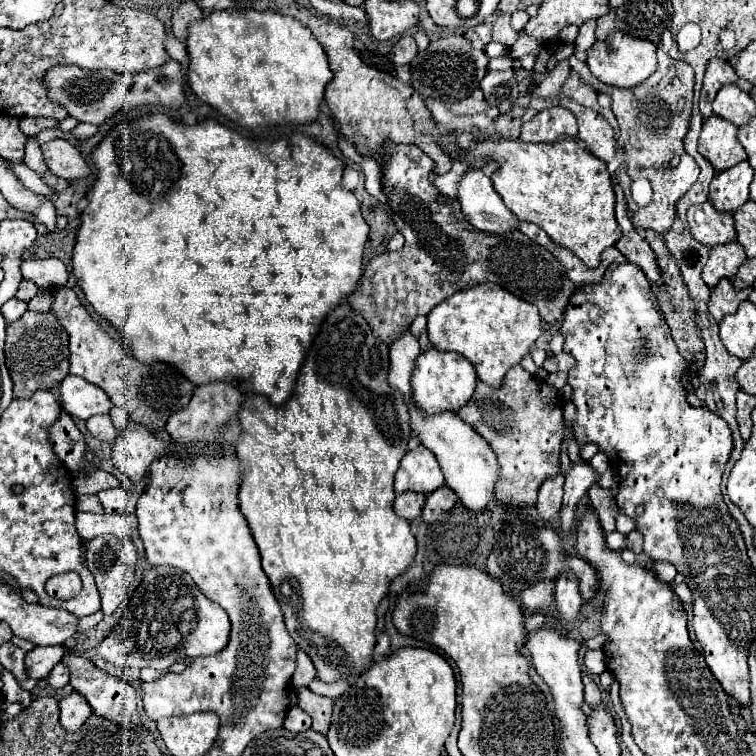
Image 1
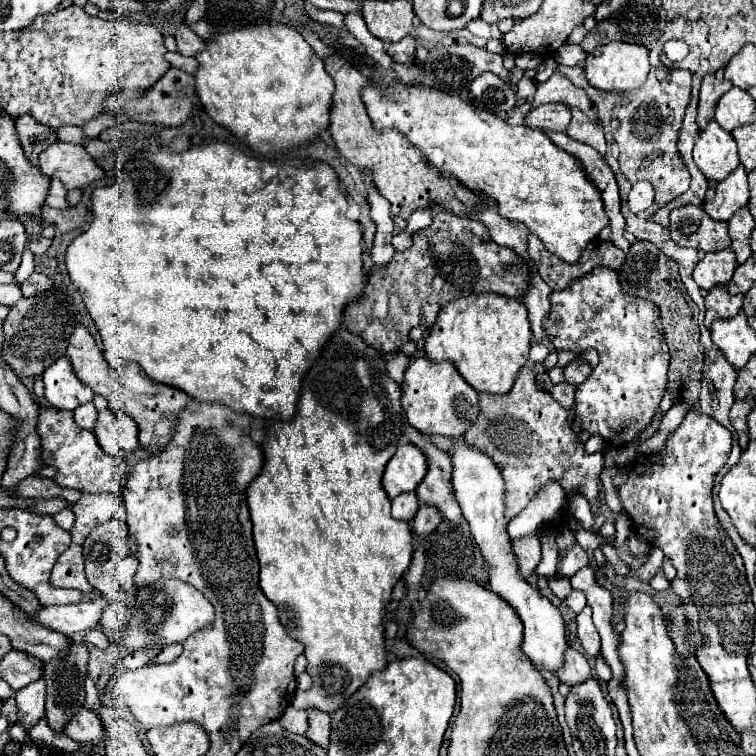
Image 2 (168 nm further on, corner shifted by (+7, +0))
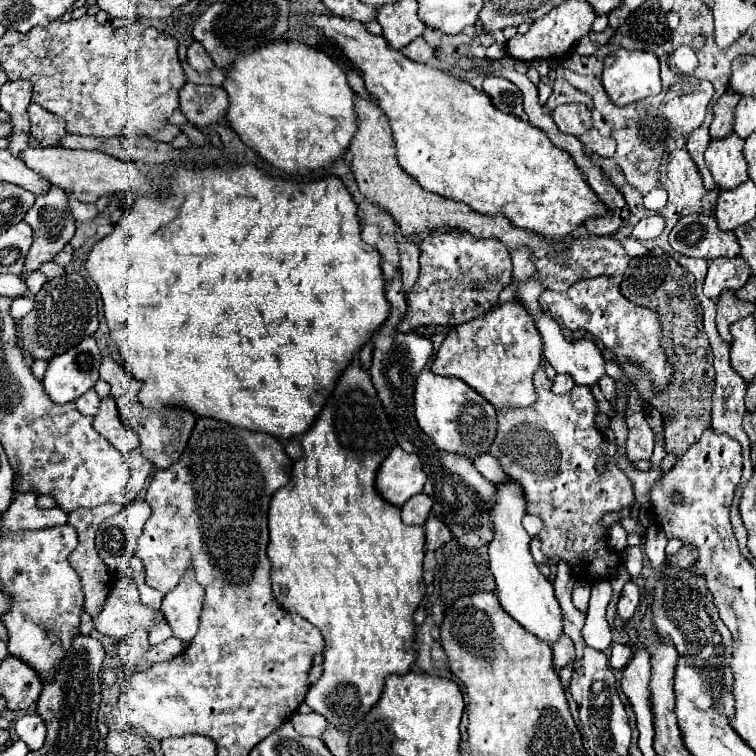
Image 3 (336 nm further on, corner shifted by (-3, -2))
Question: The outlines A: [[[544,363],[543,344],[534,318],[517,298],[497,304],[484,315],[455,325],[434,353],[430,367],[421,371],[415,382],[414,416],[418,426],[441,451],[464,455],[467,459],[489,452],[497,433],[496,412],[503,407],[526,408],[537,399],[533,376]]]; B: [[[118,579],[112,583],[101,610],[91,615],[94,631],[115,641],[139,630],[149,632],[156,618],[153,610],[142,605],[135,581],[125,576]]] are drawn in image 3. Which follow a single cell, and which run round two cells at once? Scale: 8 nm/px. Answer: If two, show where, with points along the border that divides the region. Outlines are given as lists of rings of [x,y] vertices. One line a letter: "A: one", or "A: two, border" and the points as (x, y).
A: two, border (429, 368), (442, 375), (457, 376), (479, 392), (497, 409)
B: one

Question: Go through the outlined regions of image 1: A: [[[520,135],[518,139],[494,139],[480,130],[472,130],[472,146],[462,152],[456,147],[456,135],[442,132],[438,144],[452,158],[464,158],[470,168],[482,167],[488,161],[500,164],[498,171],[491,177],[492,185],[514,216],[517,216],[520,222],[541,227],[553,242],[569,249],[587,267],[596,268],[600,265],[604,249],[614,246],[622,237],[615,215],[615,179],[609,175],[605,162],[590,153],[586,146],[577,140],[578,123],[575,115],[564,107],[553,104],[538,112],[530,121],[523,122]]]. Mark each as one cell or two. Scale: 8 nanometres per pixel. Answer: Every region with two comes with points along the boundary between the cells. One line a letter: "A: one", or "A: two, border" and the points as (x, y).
A: two, border (576, 138), (562, 135), (553, 142), (524, 142), (519, 140)

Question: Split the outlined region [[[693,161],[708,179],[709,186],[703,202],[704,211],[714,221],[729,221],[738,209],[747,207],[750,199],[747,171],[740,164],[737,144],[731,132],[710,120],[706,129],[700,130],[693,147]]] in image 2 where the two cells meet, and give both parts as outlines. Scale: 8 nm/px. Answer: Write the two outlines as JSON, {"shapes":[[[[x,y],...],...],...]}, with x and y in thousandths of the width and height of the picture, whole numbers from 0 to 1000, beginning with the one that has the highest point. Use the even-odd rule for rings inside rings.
{"shapes":[[[[939,159],[934,171],[926,172],[917,194],[917,213],[934,233],[937,241],[955,239],[979,218],[975,190],[967,175],[955,171],[946,159]]],[[[979,217],[960,237],[938,241],[930,275],[940,291],[962,294],[976,276],[988,274],[991,263],[988,226]]]]}

